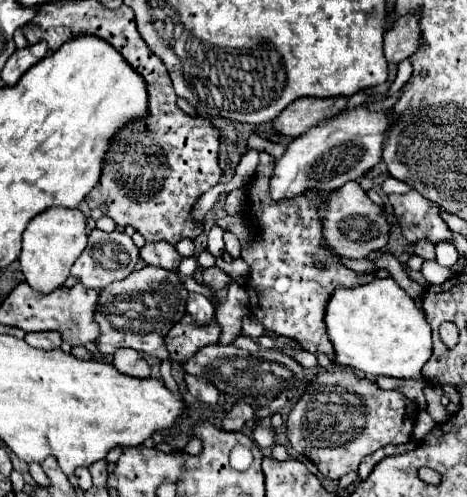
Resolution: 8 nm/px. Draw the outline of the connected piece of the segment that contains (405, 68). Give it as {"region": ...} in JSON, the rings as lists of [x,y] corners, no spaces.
{"region":[[[401,61],[401,63],[397,65],[397,79],[395,79],[395,81],[391,83],[391,87],[389,87],[389,96],[399,91],[399,87],[411,77],[411,71],[413,71],[413,67],[411,67],[409,61]]]}

